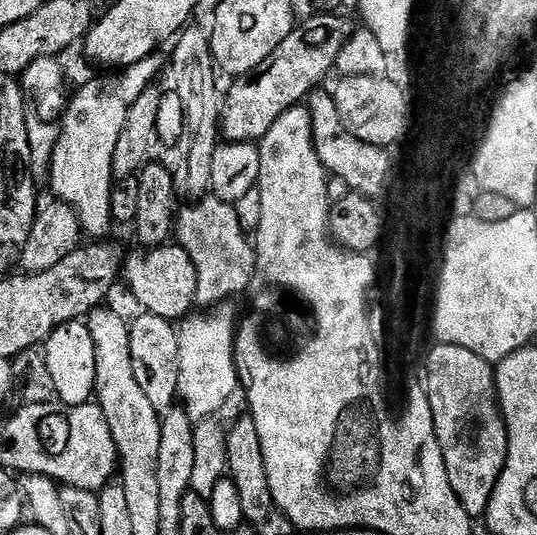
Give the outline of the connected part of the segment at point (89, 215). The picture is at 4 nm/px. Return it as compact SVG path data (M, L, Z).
M156 52L121 71L107 72L107 77L98 77L80 86L78 94L69 98L59 142L52 155L48 185L54 188L51 189L53 196L74 208L87 238L105 238L105 233L112 228L110 193L116 182L112 155L116 155L116 143L120 140L120 131L124 131L128 111L132 111L132 103L157 82L154 80L165 65L167 68L167 58L165 61L162 56L161 52Z

